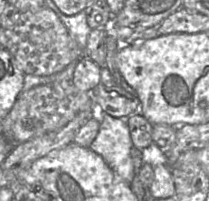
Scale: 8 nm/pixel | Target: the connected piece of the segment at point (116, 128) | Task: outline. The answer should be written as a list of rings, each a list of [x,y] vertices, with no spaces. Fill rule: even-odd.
[[[102,114],[99,132],[90,148],[99,154],[112,171],[123,181],[131,184],[134,165],[131,158],[132,140],[127,125],[128,117],[116,118]]]

